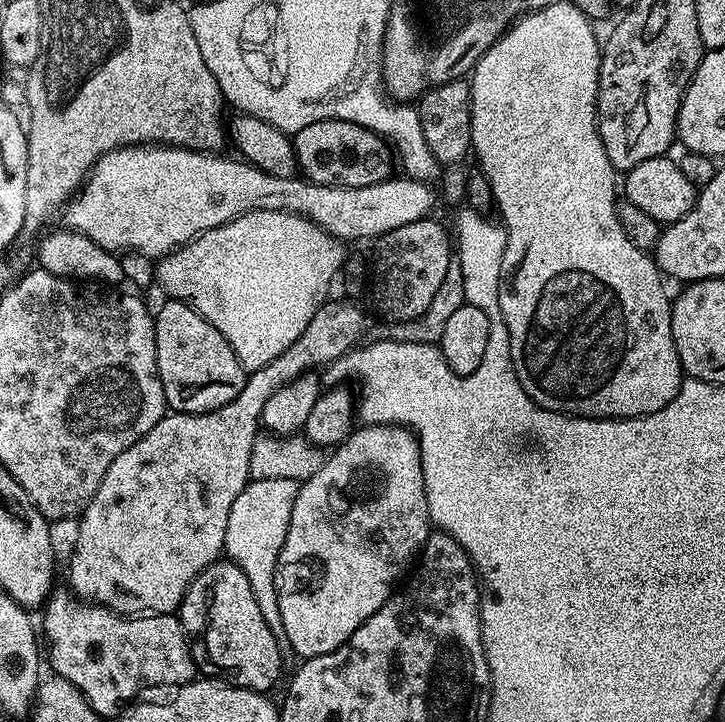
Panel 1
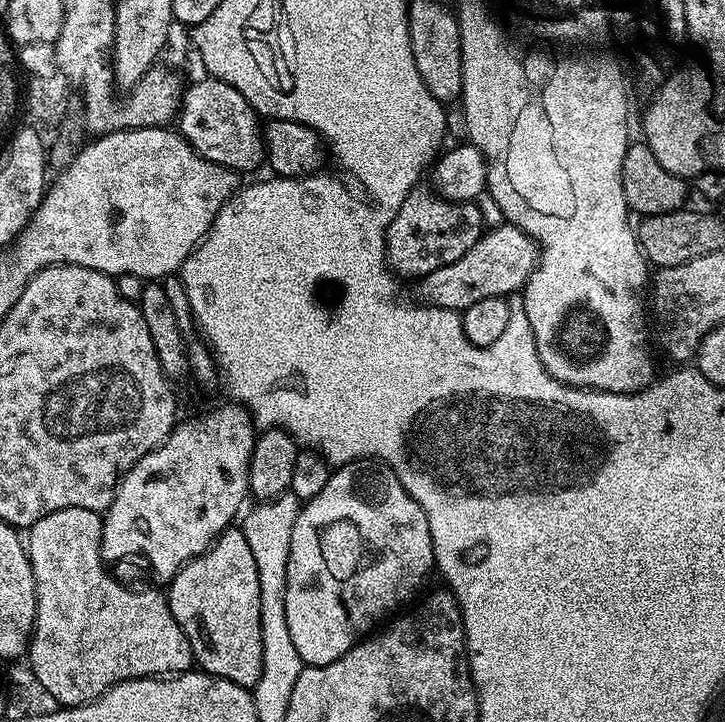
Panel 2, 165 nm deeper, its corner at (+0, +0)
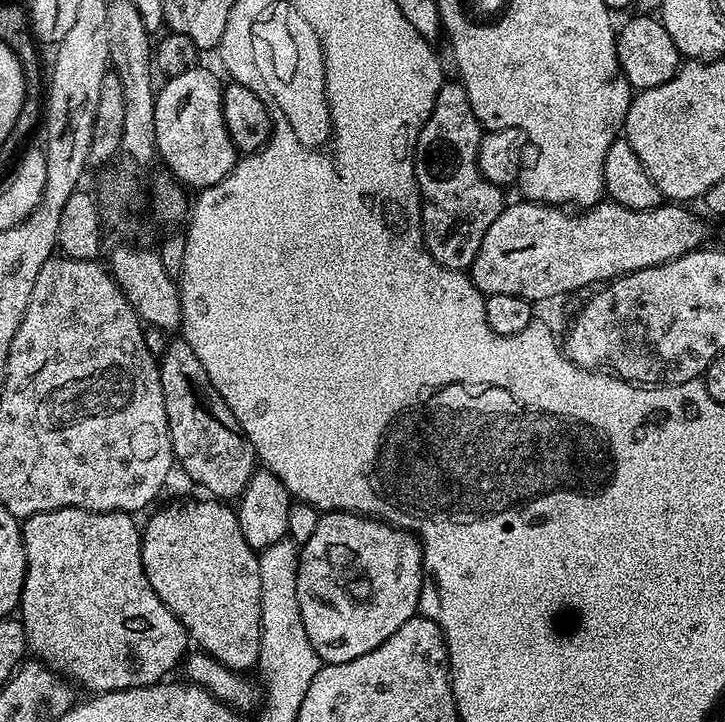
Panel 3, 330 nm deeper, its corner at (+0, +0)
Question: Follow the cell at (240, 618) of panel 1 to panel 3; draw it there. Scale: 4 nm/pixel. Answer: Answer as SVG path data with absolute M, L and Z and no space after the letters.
M203 498L204 500L188 500L185 504L168 504L160 508L148 520L148 525L143 525L140 553L142 554L142 566L154 594L162 598L162 602L176 615L178 622L188 631L189 641L199 651L208 656L213 656L218 662L222 662L227 668L235 672L247 673L248 668L255 669L260 659L260 607L262 606L262 578L260 577L260 557L257 549L251 548L242 538L242 526L238 522L235 511L227 503L215 498Z

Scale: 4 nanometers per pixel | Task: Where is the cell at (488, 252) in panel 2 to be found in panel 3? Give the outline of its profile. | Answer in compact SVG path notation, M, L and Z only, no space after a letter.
M543 202L524 203L528 204L509 203L505 206L502 214L494 218L490 230L486 230L486 238L482 238L482 246L474 258L470 275L476 289L485 297L514 294L533 302L552 300L555 296L564 296L579 288L591 289L611 282L617 276L677 260L687 252L695 252L707 245L704 243L708 240L709 221L703 215L700 217L687 212L684 209L687 207L676 202L661 202L657 208L650 210L630 210L611 202L601 202L583 210L569 210Z

